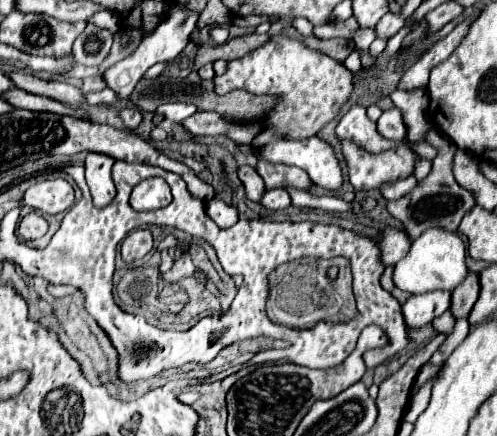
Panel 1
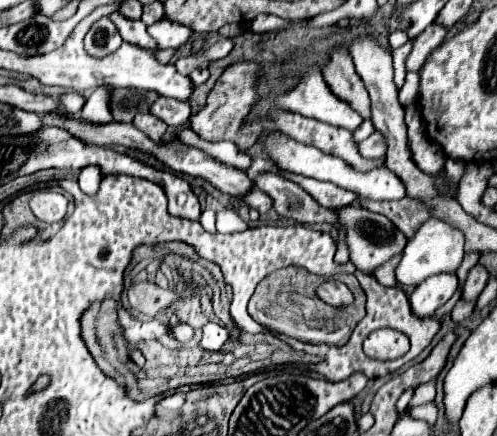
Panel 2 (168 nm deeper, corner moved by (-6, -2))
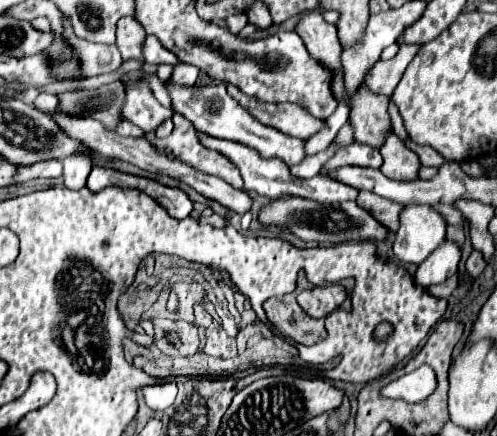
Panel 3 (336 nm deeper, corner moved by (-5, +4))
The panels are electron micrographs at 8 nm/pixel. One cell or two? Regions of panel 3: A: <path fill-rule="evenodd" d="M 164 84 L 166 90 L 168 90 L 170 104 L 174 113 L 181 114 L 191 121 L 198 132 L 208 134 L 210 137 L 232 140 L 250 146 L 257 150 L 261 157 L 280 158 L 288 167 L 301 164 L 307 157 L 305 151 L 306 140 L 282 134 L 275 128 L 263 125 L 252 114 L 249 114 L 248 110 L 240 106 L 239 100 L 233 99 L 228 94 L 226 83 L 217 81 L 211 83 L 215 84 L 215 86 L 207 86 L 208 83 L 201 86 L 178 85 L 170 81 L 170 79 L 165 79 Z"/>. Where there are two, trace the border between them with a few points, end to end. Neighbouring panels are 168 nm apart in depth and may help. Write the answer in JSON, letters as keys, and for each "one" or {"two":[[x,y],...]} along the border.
{"A":"one"}

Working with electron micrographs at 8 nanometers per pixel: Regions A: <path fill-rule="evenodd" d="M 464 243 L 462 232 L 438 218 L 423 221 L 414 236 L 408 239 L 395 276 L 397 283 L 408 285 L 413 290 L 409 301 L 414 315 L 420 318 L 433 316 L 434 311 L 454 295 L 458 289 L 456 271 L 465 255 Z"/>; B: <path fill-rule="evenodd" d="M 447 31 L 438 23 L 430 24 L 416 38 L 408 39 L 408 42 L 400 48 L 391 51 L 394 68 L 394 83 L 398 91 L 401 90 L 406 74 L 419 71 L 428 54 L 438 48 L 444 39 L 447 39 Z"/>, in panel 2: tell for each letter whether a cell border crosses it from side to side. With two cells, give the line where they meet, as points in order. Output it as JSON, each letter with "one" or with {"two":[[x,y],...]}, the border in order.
{"A":{"two":[[455,273],[445,271],[434,273],[412,288]]},"B":{"two":[[412,39],[411,48],[404,62],[406,73]]}}

